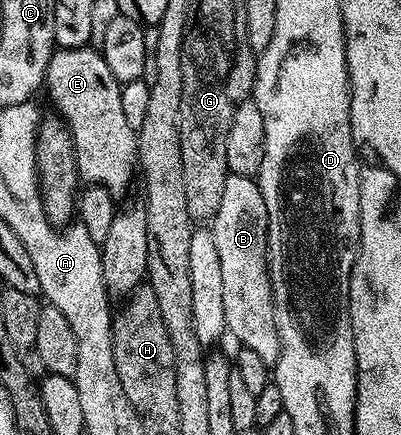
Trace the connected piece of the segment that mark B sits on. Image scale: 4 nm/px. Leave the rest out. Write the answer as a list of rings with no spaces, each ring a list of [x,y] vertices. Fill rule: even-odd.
[[[228,174],[218,211],[210,228],[218,247],[222,267],[222,307],[226,310],[225,330],[240,340],[245,349],[255,351],[262,360],[275,367],[280,354],[280,336],[276,308],[272,298],[272,280],[268,274],[268,216],[266,199],[262,199],[259,180]]]

